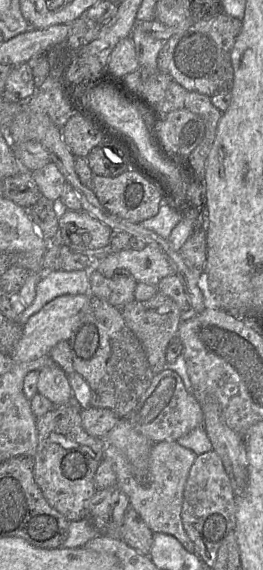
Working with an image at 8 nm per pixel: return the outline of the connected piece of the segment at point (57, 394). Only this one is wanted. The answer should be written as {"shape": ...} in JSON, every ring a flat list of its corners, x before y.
{"shape":[[58,366,39,370,37,392,48,398,53,405,68,405,73,395,67,374]]}

